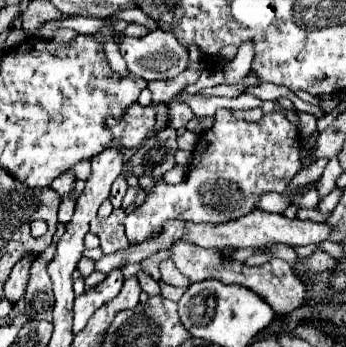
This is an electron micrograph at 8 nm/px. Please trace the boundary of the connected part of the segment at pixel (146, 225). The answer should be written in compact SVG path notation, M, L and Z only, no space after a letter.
M228 109L216 113L214 125L202 135L186 181L178 185L160 183L152 189L146 201L128 213L124 227L130 247L148 241L164 229L168 219L190 223L226 223L258 209L258 199L264 193L284 193L302 167L298 129L282 113L262 115L260 121L240 121Z

